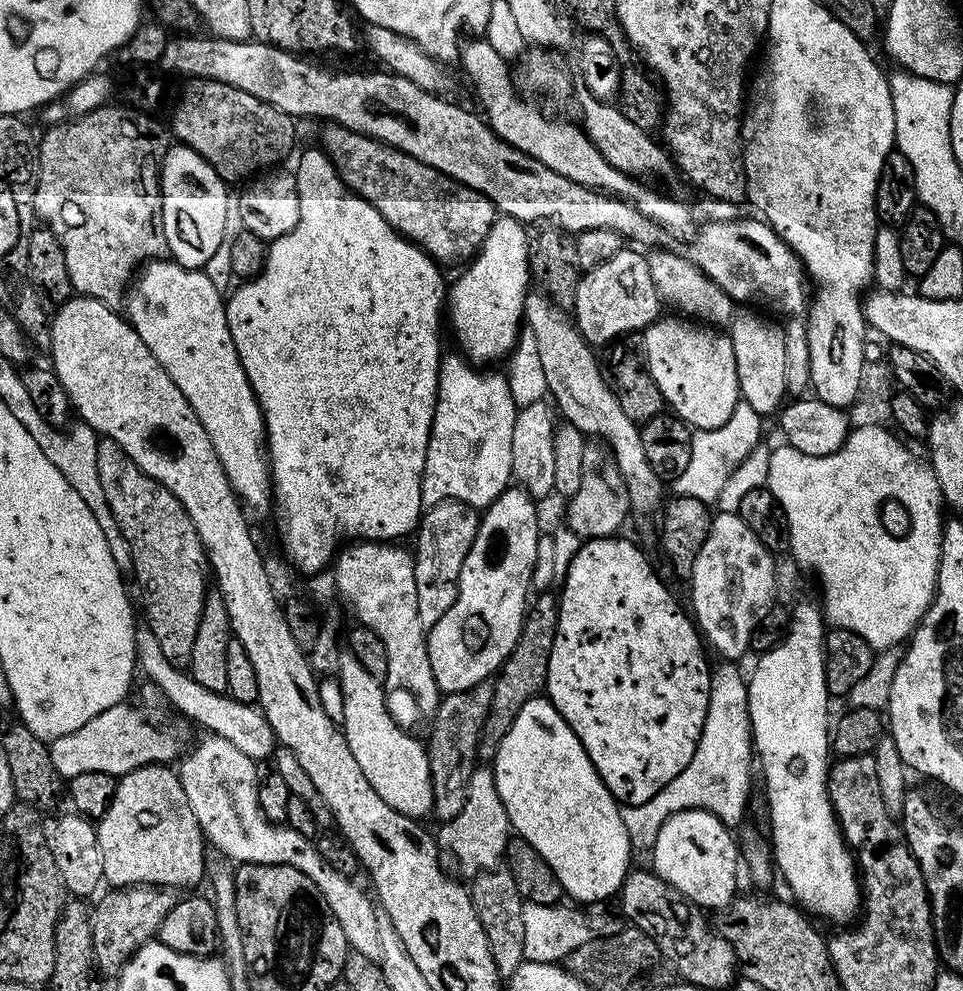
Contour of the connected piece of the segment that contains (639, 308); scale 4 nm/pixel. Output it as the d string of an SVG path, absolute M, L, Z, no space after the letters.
M625 246L614 258L606 258L601 264L595 264L581 275L576 284L576 297L571 311L574 313L576 329L584 335L587 344L599 346L615 336L624 336L627 332L639 333L641 330L653 324L661 315L662 301L658 290L654 286L654 278L650 278L650 266L648 257L643 251L632 246Z

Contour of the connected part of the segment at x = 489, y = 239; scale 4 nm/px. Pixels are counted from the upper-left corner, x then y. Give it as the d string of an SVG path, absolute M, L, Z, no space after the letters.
M503 214L497 215L492 223L492 228L476 252L471 257L470 265L456 281L451 281L450 291L446 296L446 320L452 323L452 332L460 343L459 351L473 365L488 366L491 360L503 361L511 353L517 338L522 331L524 319L524 300L527 298L530 285L530 269L528 267L528 242L530 232L527 232L525 225L513 216Z

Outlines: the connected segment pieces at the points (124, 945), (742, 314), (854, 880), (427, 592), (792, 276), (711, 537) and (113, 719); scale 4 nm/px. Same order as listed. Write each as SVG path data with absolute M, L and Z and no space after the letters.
M137 884L131 888L106 892L95 901L97 904L92 908L94 954L101 973L116 974L141 946L159 933L162 918L174 910L178 896L171 888L158 888L154 884Z
M740 310L733 315L730 325L730 339L734 346L734 362L738 370L738 386L743 403L754 406L761 414L772 412L786 396L784 387L784 363L786 346L784 333L768 320L763 320L756 310Z
M797 603L791 609L788 621L788 631L784 633L784 639L776 644L768 652L759 653L756 665L752 668L752 677L747 677L748 688L748 718L751 724L751 736L754 745L755 755L758 757L758 766L764 771L764 792L768 795L768 820L772 823L772 840L770 839L770 855L774 861L774 868L777 873L784 875L784 880L788 883L788 888L792 891L791 899L809 917L817 918L821 916L824 920L833 920L836 926L844 926L848 920L857 915L862 904L862 885L858 879L858 865L853 853L844 842L844 836L840 832L840 824L836 820L836 815L832 813L832 803L828 797L828 774L830 771L830 720L828 724L828 700L830 693L826 686L826 674L824 673L824 637L826 635L826 621L821 605Z
M446 500L429 507L420 517L414 533L414 586L418 590L418 618L425 630L434 626L458 598L458 586L462 574L462 562L474 546L474 538L480 529L477 509L458 500Z
M737 218L701 223L691 237L692 245L686 249L686 255L698 266L698 270L702 270L713 282L722 286L722 290L726 290L728 297L737 305L755 306L760 310L769 308L770 311L784 316L783 318L799 317L805 311L806 297L810 292L809 285L806 283L804 265L769 224L765 224L763 219L755 219Z
M717 511L712 518L712 525L708 528L706 538L702 542L700 549L696 551L695 556L690 561L690 567L692 567L692 608L690 607L691 615L694 617L694 623L702 633L703 639L710 645L716 652L721 652L721 657L724 658L738 658L743 652L749 651L748 639L750 634L754 630L756 625L756 618L761 612L767 610L774 600L774 556L769 552L766 546L762 546L762 542L754 534L754 530L750 530L750 526L746 526L746 522L742 522L742 518L735 512L724 513Z
M128 702L110 706L95 718L90 718L86 726L74 730L74 734L62 734L62 738L51 741L48 753L54 762L54 770L65 781L78 774L101 772L117 778L147 764L171 765L185 751L184 728L180 724L151 724Z

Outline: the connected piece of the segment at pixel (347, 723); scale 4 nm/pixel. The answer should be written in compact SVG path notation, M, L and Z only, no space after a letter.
M344 650L338 656L338 679L342 697L342 727L344 737L350 746L350 754L358 761L362 774L378 790L378 798L386 806L394 806L402 814L413 818L424 818L433 811L432 779L428 765L428 753L425 745L420 744L408 732L396 725L394 717L388 713L388 704L384 701L386 688L381 681L366 674L358 658Z

